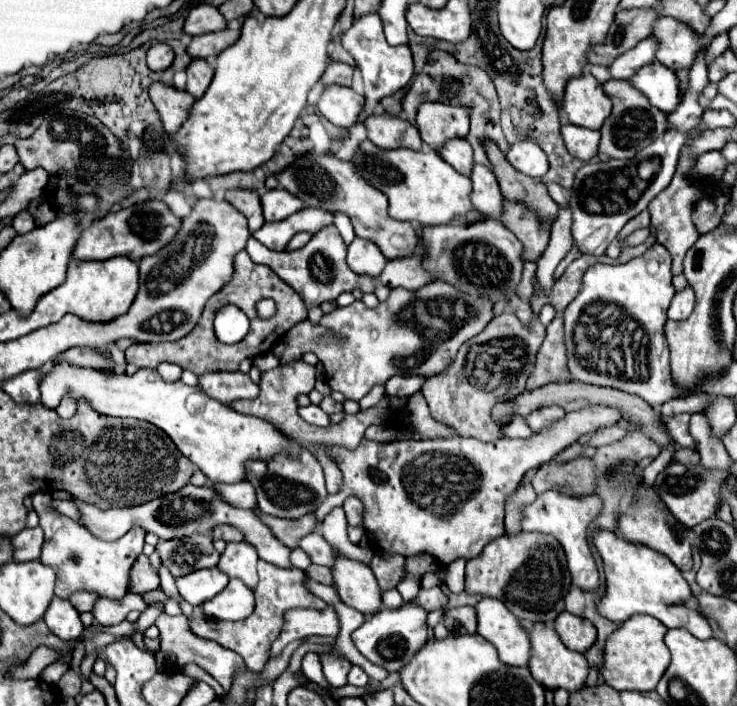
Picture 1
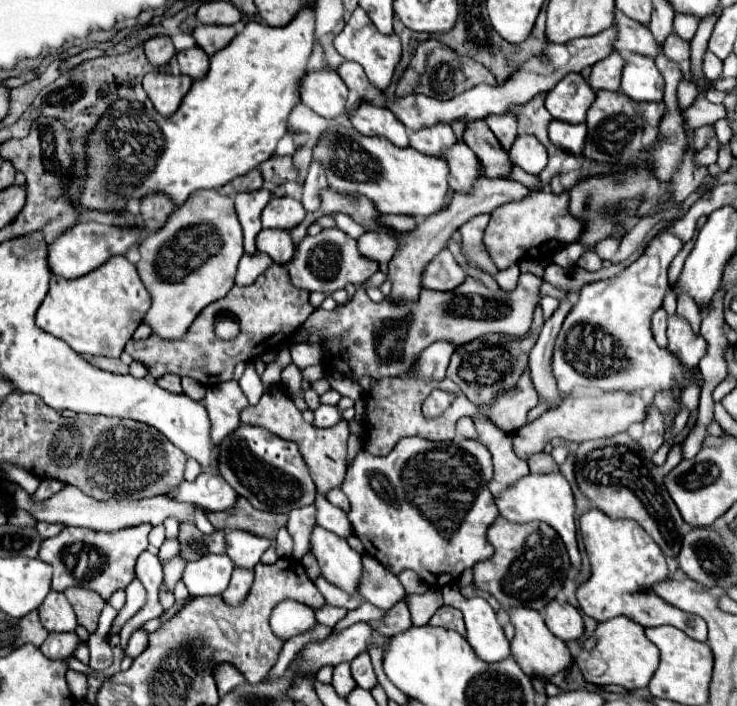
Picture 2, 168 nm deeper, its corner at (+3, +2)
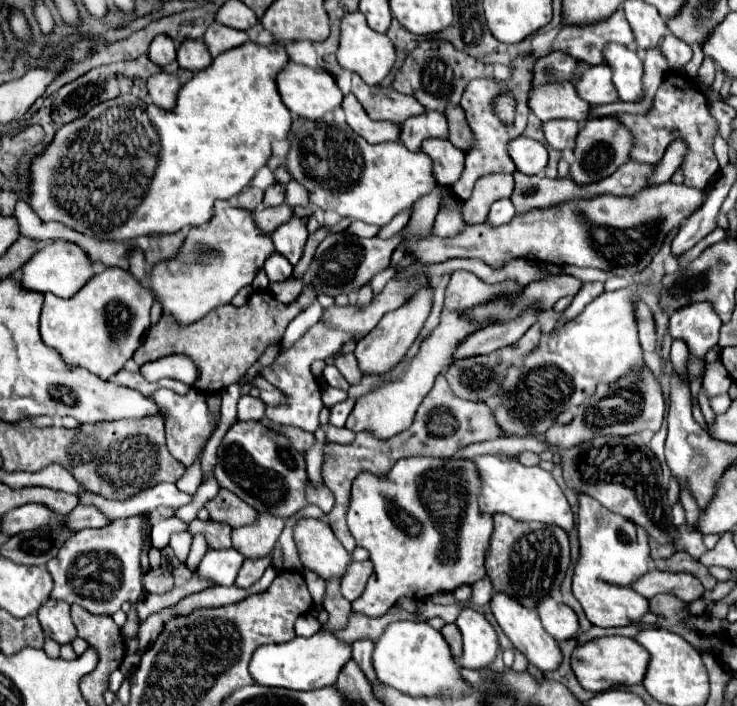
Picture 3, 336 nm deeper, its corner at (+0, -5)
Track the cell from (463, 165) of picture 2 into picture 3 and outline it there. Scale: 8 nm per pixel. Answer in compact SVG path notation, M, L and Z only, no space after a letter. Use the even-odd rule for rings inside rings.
M424 140L422 150L436 162L436 180L440 186L452 186L464 172L466 154L454 148L448 140Z

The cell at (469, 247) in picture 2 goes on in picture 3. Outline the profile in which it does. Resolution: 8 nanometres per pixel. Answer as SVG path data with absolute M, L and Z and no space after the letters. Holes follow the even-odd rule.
M504 198L504 200L498 200L498 202L494 202L490 206L486 222L490 226L502 226L502 224L510 222L512 216L514 216L514 206L512 206L512 202L508 198Z

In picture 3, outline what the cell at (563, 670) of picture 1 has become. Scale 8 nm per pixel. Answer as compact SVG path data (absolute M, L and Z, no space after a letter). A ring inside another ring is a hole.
M496 592L490 600L490 608L496 616L496 622L500 624L502 632L510 638L510 642L514 644L514 648L518 652L522 652L526 656L526 660L536 666L540 672L552 672L556 670L560 664L562 664L562 652L560 652L560 646L558 642L544 630L540 618L536 612L532 610L524 610L524 606L520 606L518 602L512 602L512 598L508 598L506 594L500 594Z

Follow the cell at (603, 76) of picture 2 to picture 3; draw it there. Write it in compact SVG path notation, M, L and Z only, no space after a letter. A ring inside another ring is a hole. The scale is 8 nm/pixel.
M598 64L586 70L576 84L576 92L580 92L580 98L590 102L592 106L616 102L618 94L612 82L612 68L608 64Z

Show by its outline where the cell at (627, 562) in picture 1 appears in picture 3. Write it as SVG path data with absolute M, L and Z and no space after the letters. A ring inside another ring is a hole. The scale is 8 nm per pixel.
M580 496L578 538L580 560L574 568L572 592L582 604L588 620L594 626L612 628L628 626L648 614L648 600L632 588L632 584L650 570L652 556L648 534L634 522L628 522L624 516L604 510L604 506L600 512L600 502L592 500L592 496Z

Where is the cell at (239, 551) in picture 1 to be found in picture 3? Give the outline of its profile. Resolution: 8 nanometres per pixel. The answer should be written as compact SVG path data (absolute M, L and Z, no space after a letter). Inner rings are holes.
M260 514L256 524L232 530L232 548L250 560L270 556L282 528L284 528L282 518Z

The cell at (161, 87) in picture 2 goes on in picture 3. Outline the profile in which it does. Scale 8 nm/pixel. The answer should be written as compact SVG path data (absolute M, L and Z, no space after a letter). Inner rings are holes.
M178 70L176 74L158 72L152 78L148 78L148 94L152 102L164 110L172 110L176 106L176 98L180 88L192 78L192 72Z

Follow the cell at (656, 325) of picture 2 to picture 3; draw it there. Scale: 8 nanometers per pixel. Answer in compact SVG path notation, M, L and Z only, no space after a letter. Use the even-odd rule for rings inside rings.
M638 302L636 306L636 318L638 318L638 330L640 330L640 344L644 346L644 352L654 352L656 350L656 322L652 316L652 310L644 304Z

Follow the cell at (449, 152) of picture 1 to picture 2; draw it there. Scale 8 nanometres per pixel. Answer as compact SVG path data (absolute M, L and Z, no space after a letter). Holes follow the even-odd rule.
M435 123L433 127L425 127L423 131L409 133L409 147L417 149L419 153L425 153L425 155L441 157L441 151L455 143L457 143L457 139L455 139L455 133L449 123Z

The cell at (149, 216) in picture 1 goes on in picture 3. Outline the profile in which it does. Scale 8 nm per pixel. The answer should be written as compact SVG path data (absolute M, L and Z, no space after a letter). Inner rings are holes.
M52 240L52 242L48 242L20 270L20 282L28 290L36 290L36 292L44 292L44 294L52 292L52 294L56 294L60 298L74 296L92 276L94 276L94 262L92 262L92 258L78 244L66 242L66 240Z

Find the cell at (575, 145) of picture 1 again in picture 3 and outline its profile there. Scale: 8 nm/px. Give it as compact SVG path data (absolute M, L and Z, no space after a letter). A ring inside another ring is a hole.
M544 122L544 134L546 142L554 150L574 150L576 148L576 136L578 136L578 124L576 122Z

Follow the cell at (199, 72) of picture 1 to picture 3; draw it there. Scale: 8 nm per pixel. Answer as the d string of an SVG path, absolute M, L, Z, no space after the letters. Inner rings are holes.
M188 40L178 48L178 64L184 70L200 72L212 64L212 56L208 54L208 48L202 40Z

